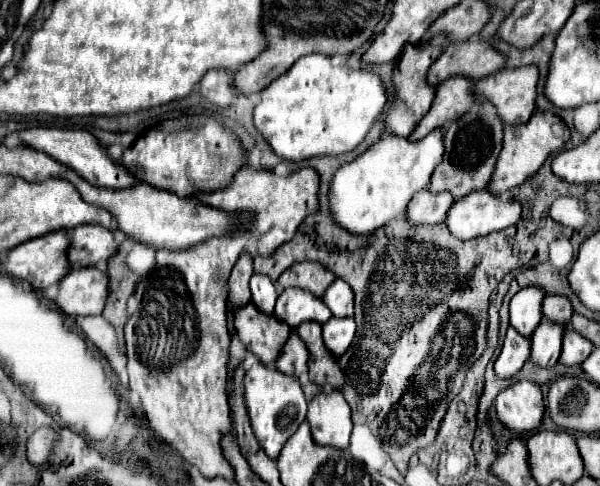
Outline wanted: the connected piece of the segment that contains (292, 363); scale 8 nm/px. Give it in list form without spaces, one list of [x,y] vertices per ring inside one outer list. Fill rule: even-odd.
[[[291,333],[285,351],[281,351],[281,355],[275,359],[275,367],[285,375],[299,377],[307,367],[307,359],[309,351],[305,351],[305,347],[301,347],[301,339],[297,339],[297,335]]]

